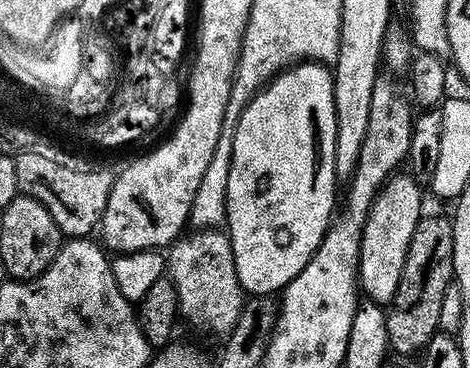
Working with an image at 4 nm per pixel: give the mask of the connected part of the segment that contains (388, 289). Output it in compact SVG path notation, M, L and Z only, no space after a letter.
M397 172L389 177L368 208L364 231L360 237L360 265L358 286L369 299L377 304L391 304L394 292L398 292L398 280L406 264L406 252L414 236L414 228L420 222L422 192L410 176Z

